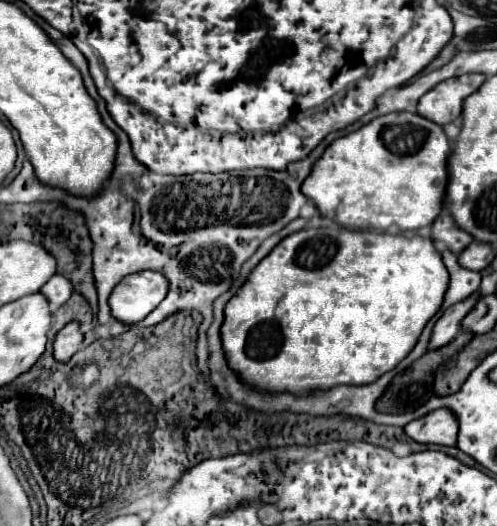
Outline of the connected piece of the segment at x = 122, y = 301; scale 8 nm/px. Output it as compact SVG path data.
M143 270L125 276L109 298L113 318L125 324L141 322L167 296L169 280L163 272Z

